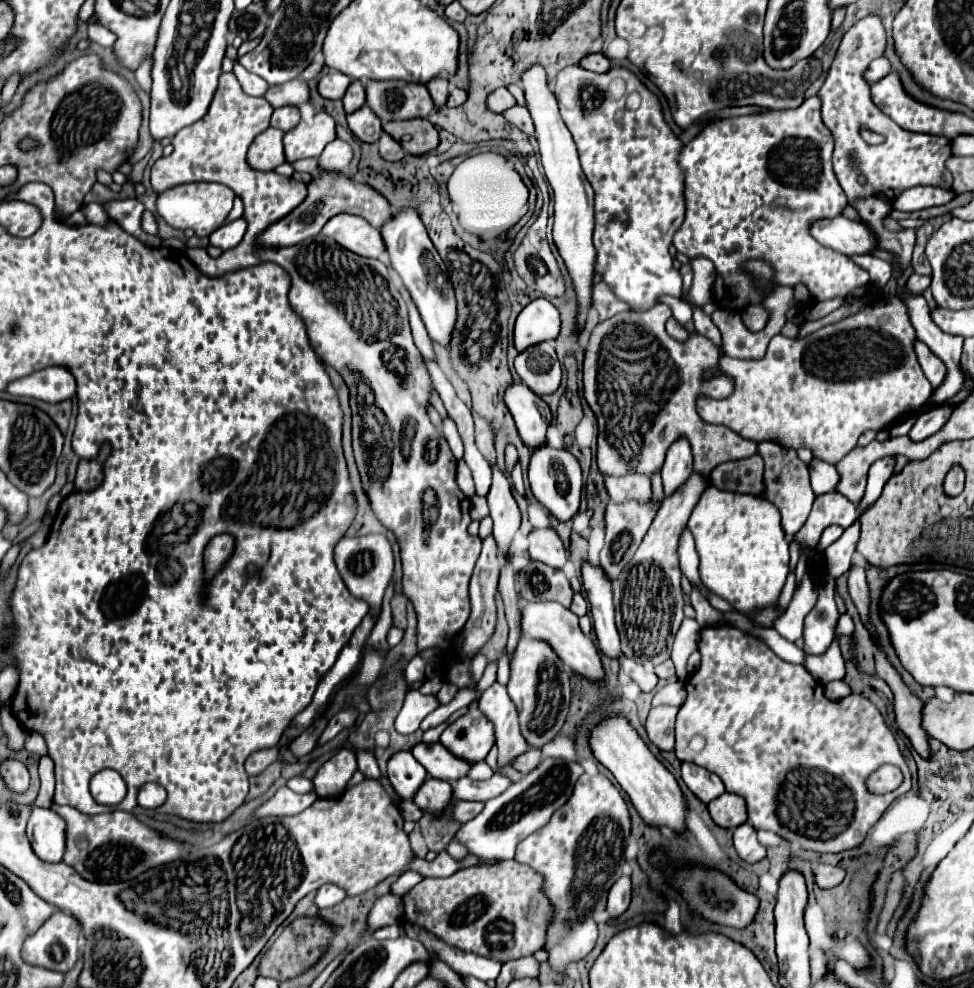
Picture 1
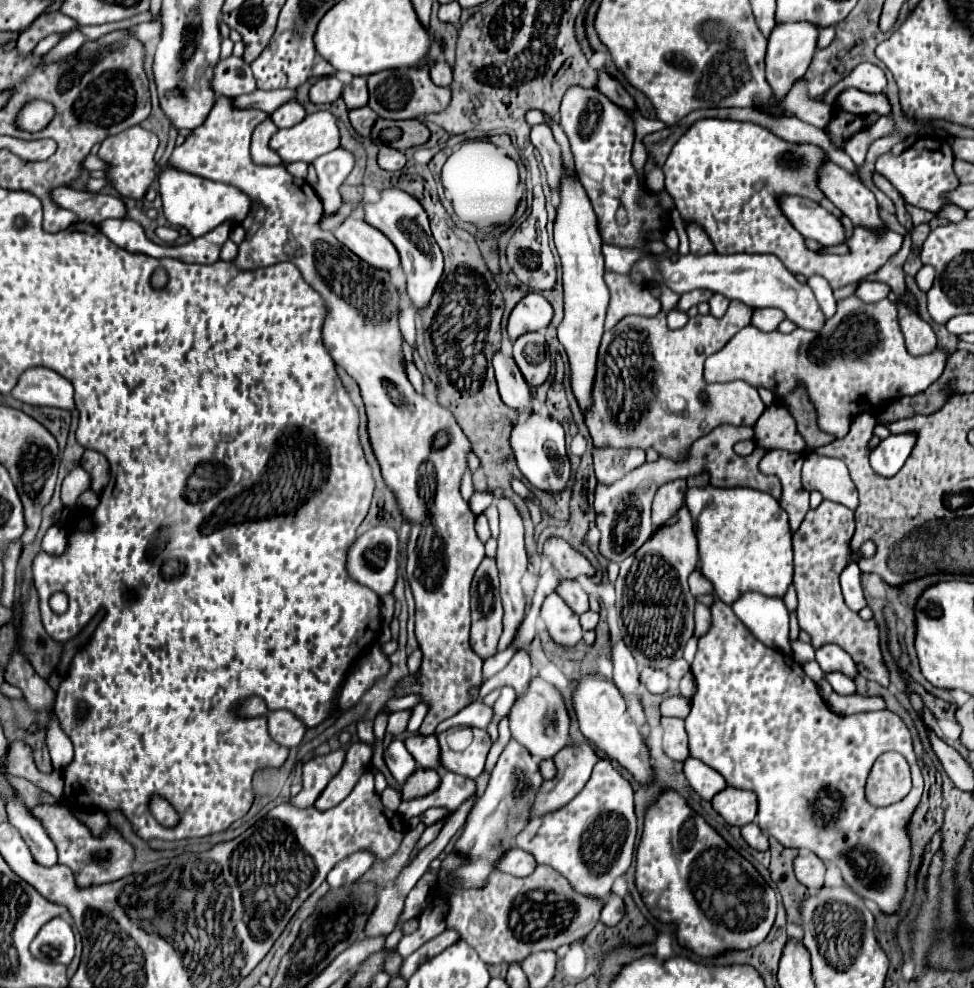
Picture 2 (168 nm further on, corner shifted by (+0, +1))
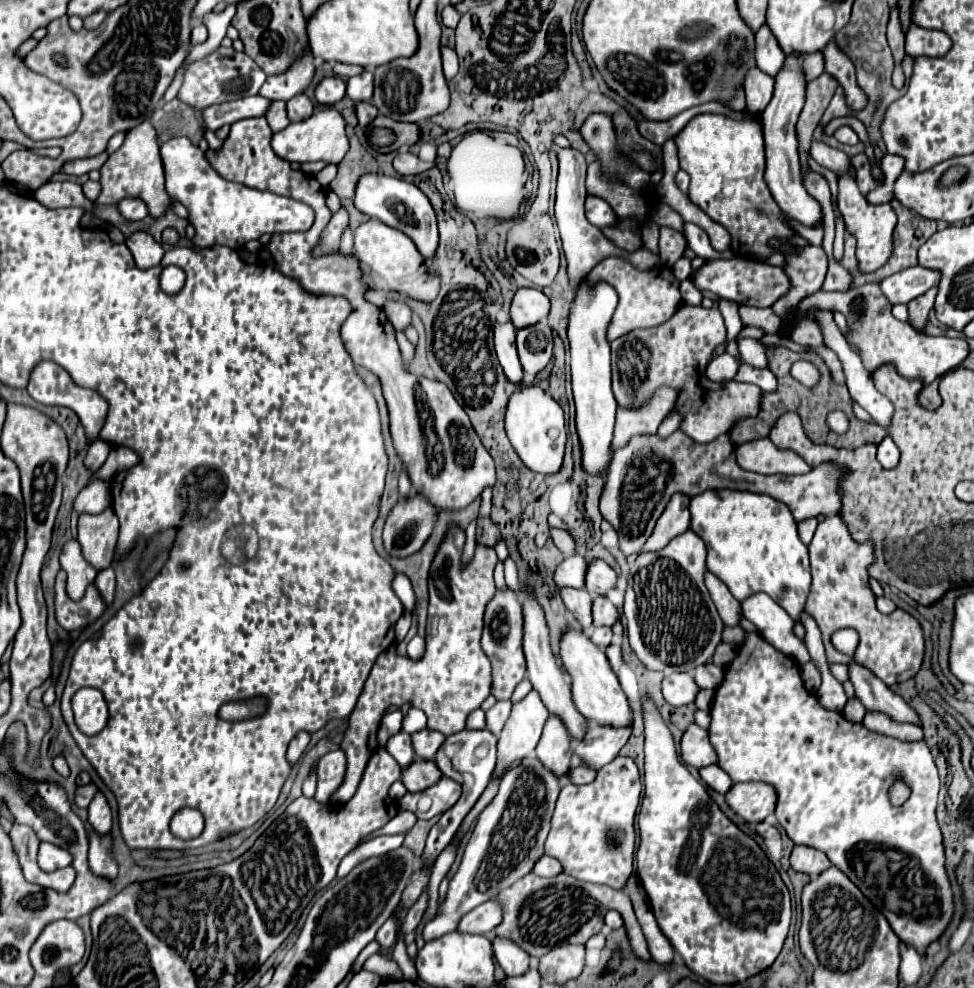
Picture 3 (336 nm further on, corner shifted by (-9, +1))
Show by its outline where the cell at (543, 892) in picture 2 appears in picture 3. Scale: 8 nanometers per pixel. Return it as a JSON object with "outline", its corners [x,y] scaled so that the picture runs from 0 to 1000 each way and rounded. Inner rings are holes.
{"outline":[[[542,884],[540,888],[532,890],[526,898],[517,900],[507,908],[507,912],[515,920],[515,934],[509,936],[501,948],[515,948],[528,952],[536,963],[540,963],[544,969],[556,969],[565,963],[565,952],[567,961],[579,954],[593,954],[600,956],[608,946],[614,946],[620,936],[620,926],[626,920],[632,920],[639,924],[641,934],[645,936],[645,948],[647,954],[653,963],[655,969],[667,971],[663,950],[657,942],[657,936],[651,928],[647,908],[641,902],[626,900],[622,896],[612,896],[612,894],[602,894],[593,892],[581,884],[569,886],[569,888],[552,888],[548,884]]]}

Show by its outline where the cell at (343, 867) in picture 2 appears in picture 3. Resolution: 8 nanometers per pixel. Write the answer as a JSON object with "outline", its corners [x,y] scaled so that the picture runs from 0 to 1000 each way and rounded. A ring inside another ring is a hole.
{"outline":[[[390,845],[390,847],[384,847],[380,851],[374,851],[372,855],[368,855],[363,861],[359,861],[351,869],[345,890],[353,890],[372,871],[378,871],[382,867],[390,867],[390,865],[396,865],[396,863],[409,859],[413,855],[413,851],[415,851],[415,845]]]}

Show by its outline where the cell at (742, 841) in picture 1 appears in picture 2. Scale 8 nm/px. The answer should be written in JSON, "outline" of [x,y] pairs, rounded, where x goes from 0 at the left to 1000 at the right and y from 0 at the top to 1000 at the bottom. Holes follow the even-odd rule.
{"outline":[[[769,833],[769,835],[765,835],[763,839],[761,839],[761,843],[763,843],[763,847],[767,849],[767,853],[773,857],[773,859],[787,859],[785,855],[785,847],[781,847],[781,839],[775,835],[775,833]]]}

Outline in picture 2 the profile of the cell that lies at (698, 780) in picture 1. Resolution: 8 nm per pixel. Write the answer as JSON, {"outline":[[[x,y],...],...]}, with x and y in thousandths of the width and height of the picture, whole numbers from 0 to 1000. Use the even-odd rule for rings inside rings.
{"outline":[[[711,766],[703,770],[701,782],[703,782],[707,795],[711,797],[711,801],[716,801],[722,809],[732,809],[738,801],[742,801],[746,797],[744,788],[734,778],[730,778],[728,774],[724,774],[722,770],[716,770]]]}

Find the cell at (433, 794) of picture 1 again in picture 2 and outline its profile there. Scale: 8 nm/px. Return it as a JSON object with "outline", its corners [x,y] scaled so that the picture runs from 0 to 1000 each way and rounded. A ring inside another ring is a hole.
{"outline":[[[428,778],[414,795],[414,809],[434,807],[447,801],[451,795],[451,782],[447,778]]]}

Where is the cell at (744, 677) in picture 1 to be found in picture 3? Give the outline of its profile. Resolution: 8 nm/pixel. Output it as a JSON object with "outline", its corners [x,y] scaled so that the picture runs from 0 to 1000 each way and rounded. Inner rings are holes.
{"outline":[[[766,639],[764,641],[764,647],[758,655],[758,661],[756,665],[752,667],[752,671],[743,677],[743,687],[741,691],[735,695],[733,699],[733,712],[731,712],[731,718],[729,718],[729,724],[731,724],[731,730],[729,730],[729,736],[727,736],[727,744],[729,744],[729,754],[733,756],[735,764],[737,764],[737,776],[741,776],[752,793],[764,793],[764,790],[782,790],[782,793],[789,793],[797,799],[797,805],[799,805],[799,813],[797,813],[797,829],[799,833],[805,837],[807,845],[817,853],[817,855],[828,855],[828,857],[836,857],[836,859],[844,859],[848,863],[848,867],[854,871],[856,878],[860,878],[901,920],[903,924],[908,924],[908,928],[912,930],[914,938],[918,940],[918,944],[938,956],[943,961],[943,965],[951,965],[951,959],[961,952],[965,948],[965,944],[969,942],[969,938],[973,936],[975,928],[977,928],[977,922],[979,922],[979,906],[975,902],[975,894],[971,890],[971,884],[969,884],[969,855],[967,855],[967,843],[963,839],[963,833],[961,833],[961,807],[963,807],[963,799],[965,799],[965,790],[963,790],[963,780],[961,780],[961,774],[959,774],[959,768],[955,764],[955,758],[951,754],[949,748],[945,750],[924,750],[920,746],[912,746],[912,744],[906,744],[906,742],[899,742],[899,740],[891,740],[885,732],[875,732],[871,730],[864,722],[860,720],[850,720],[846,718],[838,703],[832,701],[825,691],[823,691],[823,685],[821,685],[821,677],[819,673],[803,663],[801,659],[797,659],[789,649],[784,649],[778,641],[774,639]],[[918,782],[924,782],[928,786],[928,790],[934,795],[936,799],[936,805],[932,809],[932,813],[928,813],[926,817],[918,817],[914,815],[912,811],[912,797],[916,793],[916,784]]]}

